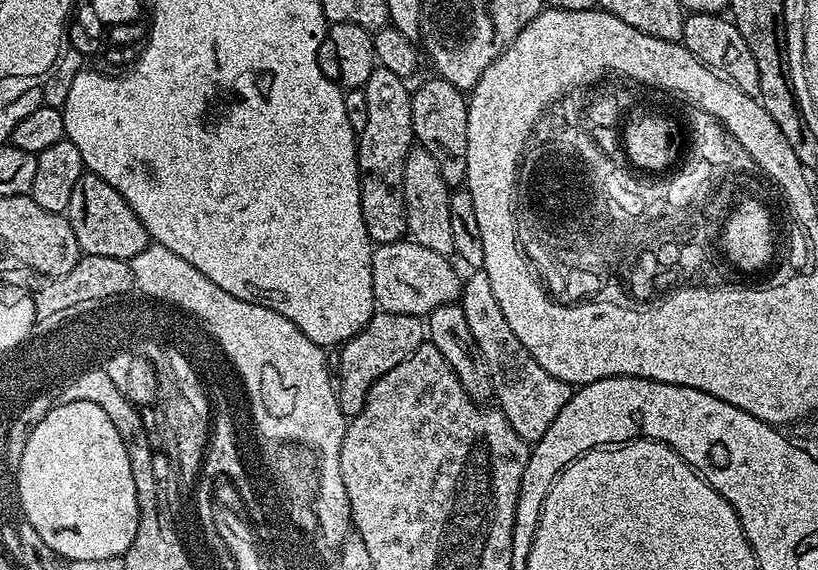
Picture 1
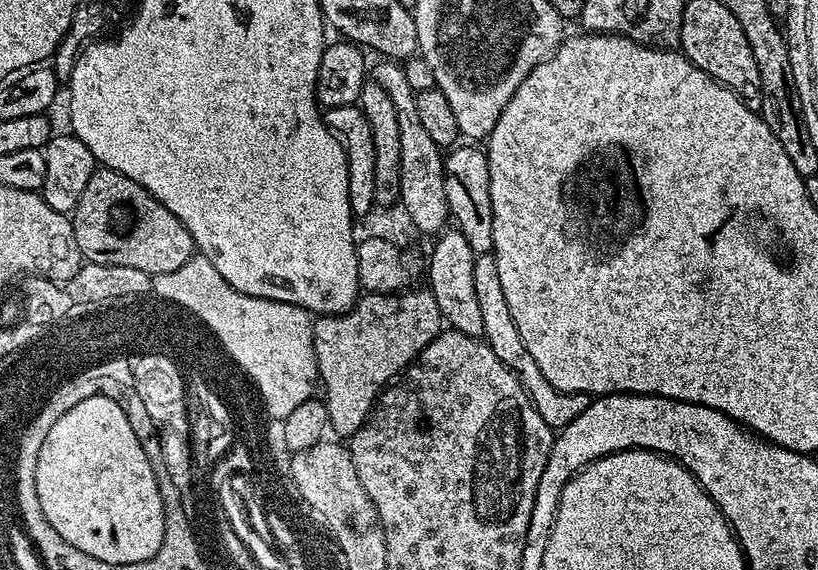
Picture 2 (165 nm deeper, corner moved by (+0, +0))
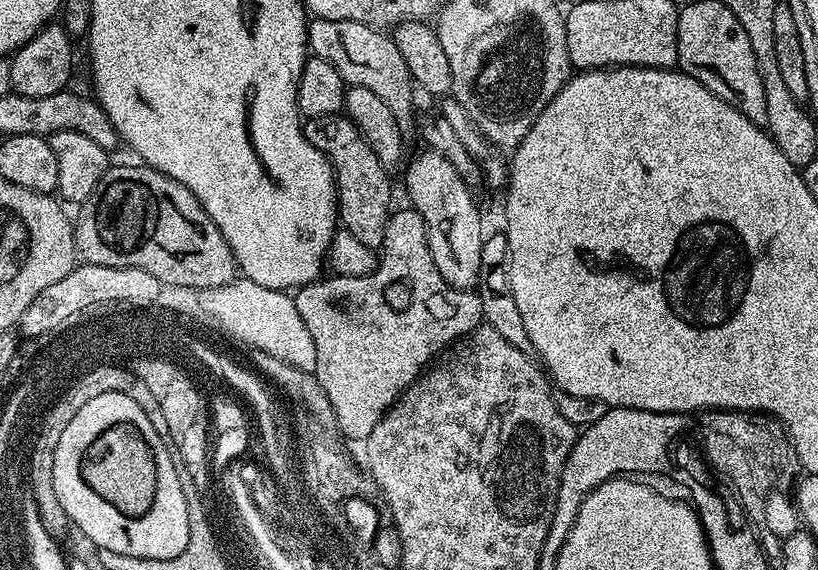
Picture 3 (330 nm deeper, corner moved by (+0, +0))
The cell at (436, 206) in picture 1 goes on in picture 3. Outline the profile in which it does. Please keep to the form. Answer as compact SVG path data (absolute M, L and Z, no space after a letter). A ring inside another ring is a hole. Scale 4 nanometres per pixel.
M312 18L308 21L308 47L311 55L326 58L326 62L330 62L330 66L338 70L345 85L366 86L366 90L378 94L378 98L386 102L390 114L394 114L394 122L398 122L401 136L408 138L411 137L411 132L413 135L417 131L418 116L411 104L414 81L402 53L387 31L371 28L362 22L334 22Z

